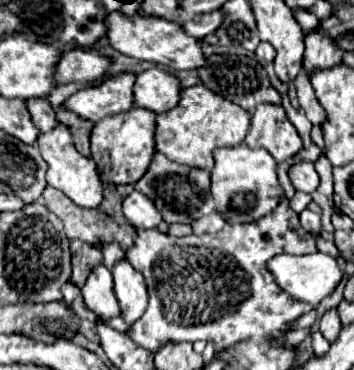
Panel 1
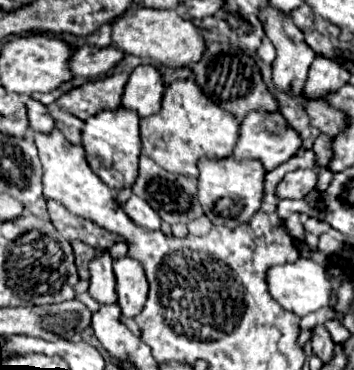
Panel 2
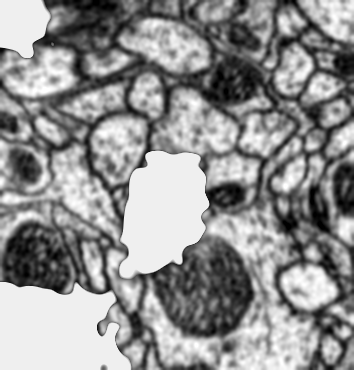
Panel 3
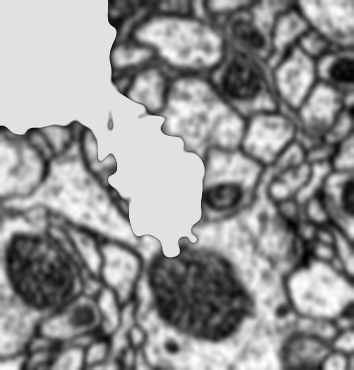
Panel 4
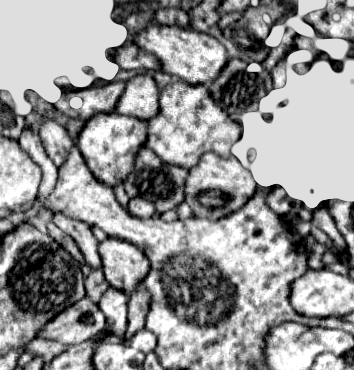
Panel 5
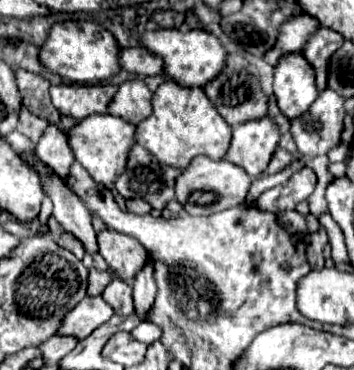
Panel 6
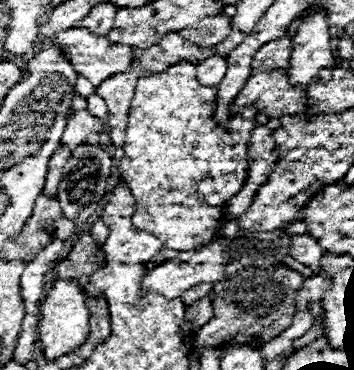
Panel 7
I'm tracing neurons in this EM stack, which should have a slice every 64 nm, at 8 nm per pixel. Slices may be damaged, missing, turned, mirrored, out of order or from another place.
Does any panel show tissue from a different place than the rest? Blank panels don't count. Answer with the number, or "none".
7

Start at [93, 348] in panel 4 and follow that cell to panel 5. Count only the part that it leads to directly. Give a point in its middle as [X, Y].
[111, 358]

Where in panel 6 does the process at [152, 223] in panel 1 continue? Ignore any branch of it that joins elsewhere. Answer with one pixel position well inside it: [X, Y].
[135, 207]

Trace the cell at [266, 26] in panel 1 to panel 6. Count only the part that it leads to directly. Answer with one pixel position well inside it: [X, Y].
[295, 88]

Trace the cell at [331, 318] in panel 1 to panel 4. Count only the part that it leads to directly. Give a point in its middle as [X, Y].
[335, 366]

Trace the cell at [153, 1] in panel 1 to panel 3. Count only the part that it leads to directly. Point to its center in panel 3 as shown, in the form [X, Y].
[170, 6]

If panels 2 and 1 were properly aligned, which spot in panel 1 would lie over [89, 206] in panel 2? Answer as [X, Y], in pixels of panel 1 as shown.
[86, 200]

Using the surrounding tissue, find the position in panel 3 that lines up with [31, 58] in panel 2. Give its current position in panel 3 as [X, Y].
[20, 66]

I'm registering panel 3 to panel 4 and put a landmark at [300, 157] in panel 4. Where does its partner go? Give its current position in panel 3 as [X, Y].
[296, 150]

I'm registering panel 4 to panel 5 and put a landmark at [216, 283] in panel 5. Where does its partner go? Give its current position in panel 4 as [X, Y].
[218, 287]

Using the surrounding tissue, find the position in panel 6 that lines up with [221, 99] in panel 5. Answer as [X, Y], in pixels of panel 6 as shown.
[214, 97]

